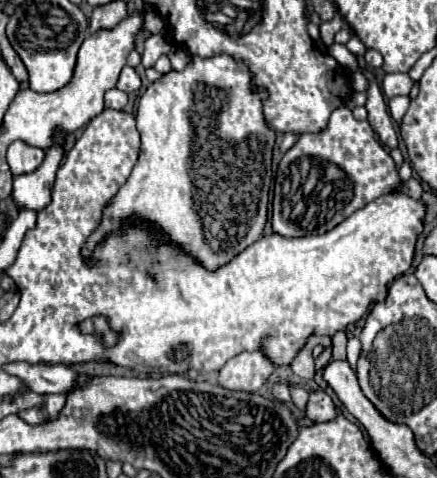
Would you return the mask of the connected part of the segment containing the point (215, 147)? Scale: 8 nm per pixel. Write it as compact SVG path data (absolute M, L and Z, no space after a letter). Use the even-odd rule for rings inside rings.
M195 56L193 64L185 66L183 72L171 70L145 90L137 108L137 130L141 134L139 160L129 180L119 188L117 196L105 208L99 230L89 238L83 250L87 258L93 246L101 242L107 232L117 230L119 222L129 216L137 216L139 220L151 222L155 228L161 228L171 242L177 242L187 254L197 258L209 270L231 262L241 250L263 236L271 186L271 150L277 134L269 130L263 120L261 108L265 92L249 92L251 78L253 74L249 72L249 68L231 56ZM197 110L207 110L207 116L199 116L199 120L207 118L207 126L193 124L193 112ZM199 150L205 150L207 156L199 158ZM193 174L203 174L203 194L195 186Z

